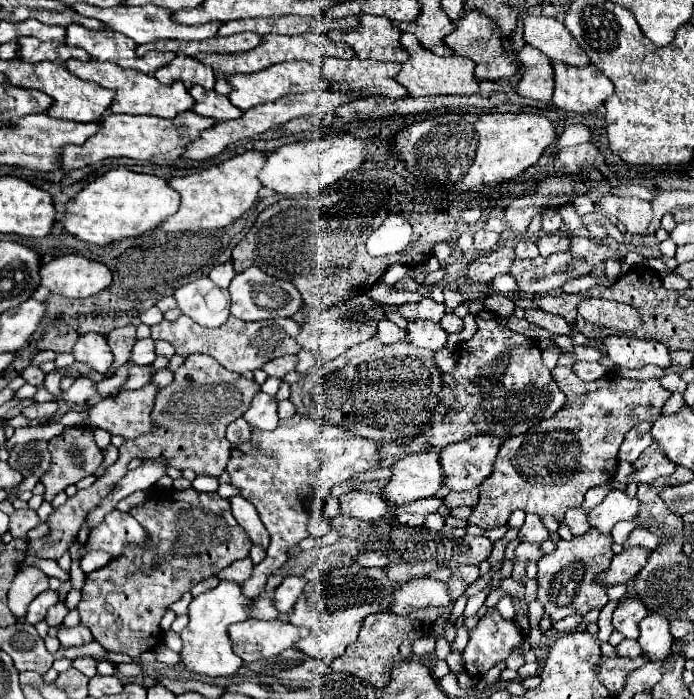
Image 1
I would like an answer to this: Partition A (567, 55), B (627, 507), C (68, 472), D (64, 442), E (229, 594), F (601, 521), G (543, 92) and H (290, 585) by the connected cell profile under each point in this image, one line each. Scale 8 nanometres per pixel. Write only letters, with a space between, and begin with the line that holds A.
A
B F
C D
E
G
H

